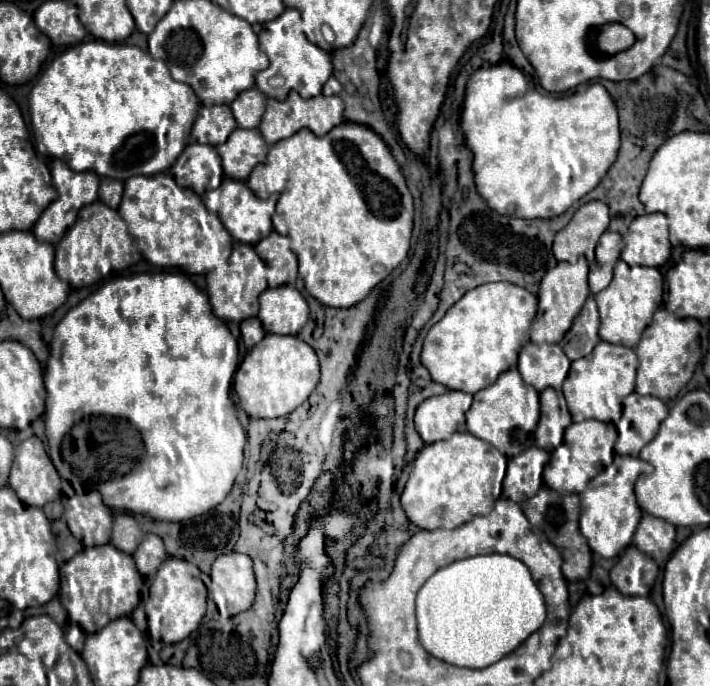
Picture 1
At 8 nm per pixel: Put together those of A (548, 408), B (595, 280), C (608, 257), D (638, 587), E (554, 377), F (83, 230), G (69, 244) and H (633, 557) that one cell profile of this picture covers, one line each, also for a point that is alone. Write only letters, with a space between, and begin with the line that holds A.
A
B C
D H
E
F G

